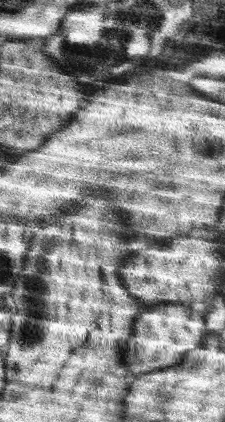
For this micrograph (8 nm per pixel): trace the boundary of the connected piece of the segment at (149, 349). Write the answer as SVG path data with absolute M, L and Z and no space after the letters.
M185 304L159 305L149 308L149 311L145 308L137 317L137 333L133 333L127 341L125 365L133 375L179 365L183 355L206 344L207 335L203 317L191 307L185 307Z

